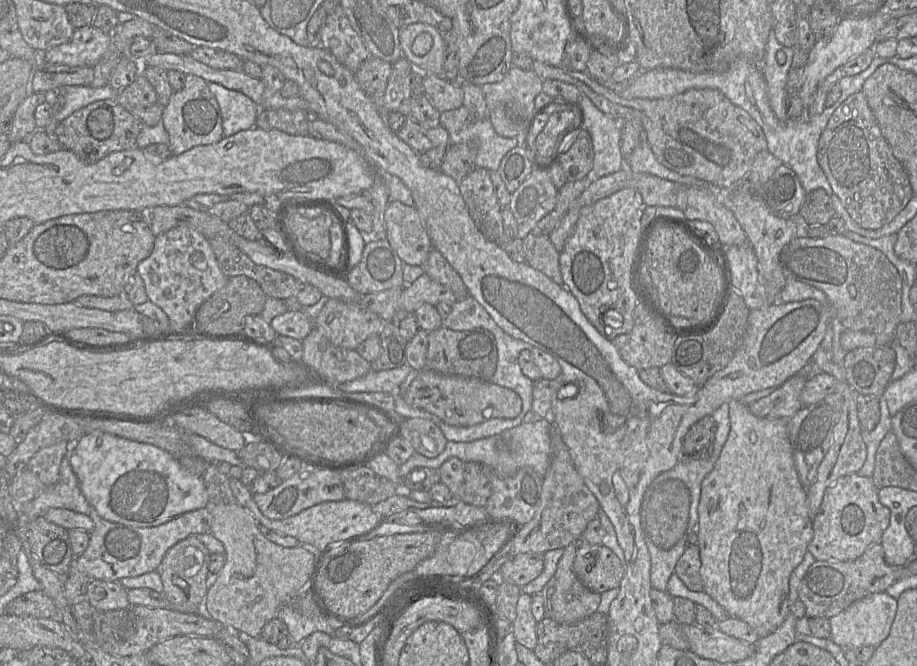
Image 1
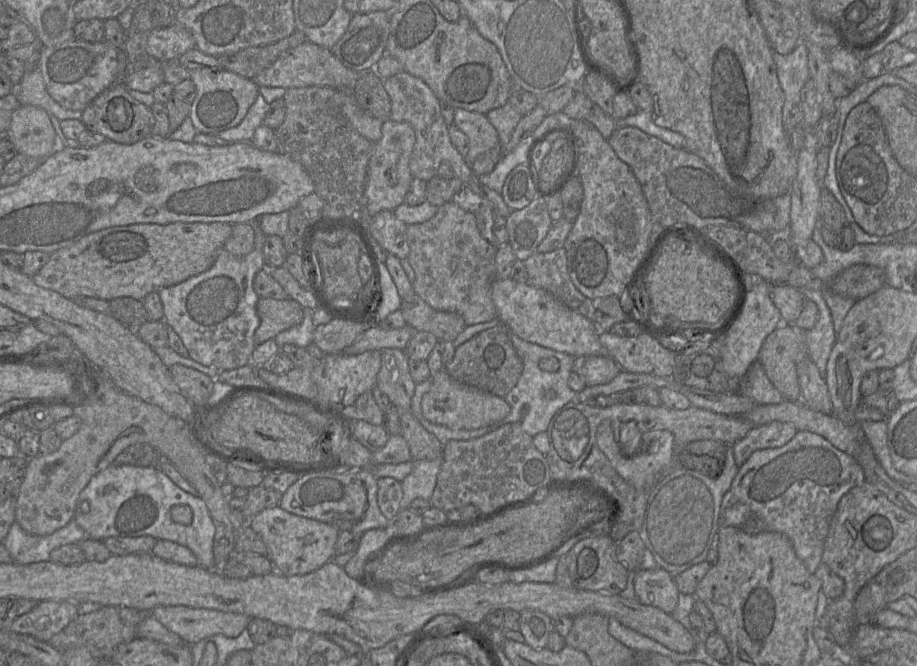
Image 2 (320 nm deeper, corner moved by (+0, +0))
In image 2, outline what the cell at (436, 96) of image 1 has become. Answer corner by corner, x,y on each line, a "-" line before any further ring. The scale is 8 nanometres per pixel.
455,108
454,125
469,138
470,149
465,156
469,165
479,155
501,146
496,129
484,114

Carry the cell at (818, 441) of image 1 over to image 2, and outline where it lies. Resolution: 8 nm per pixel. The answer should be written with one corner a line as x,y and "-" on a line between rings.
798,431
782,447
753,452
738,468
729,490
722,498
719,527
733,526
749,535
762,531
782,533
789,538
796,556
808,571
815,573
822,562
830,522
840,499
864,481
864,472
854,457
840,451
820,435
809,431

